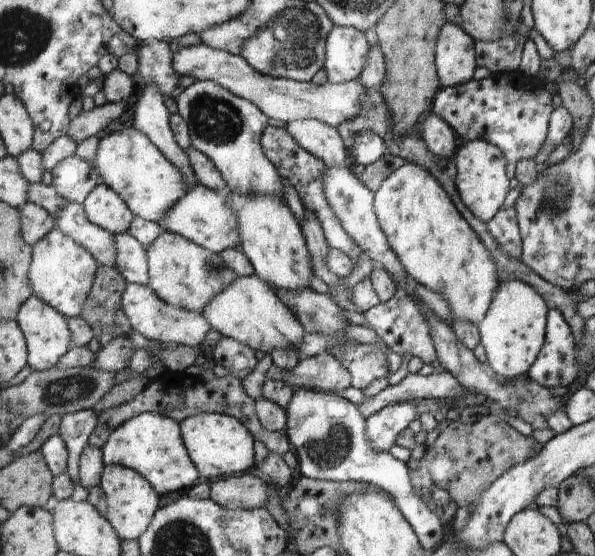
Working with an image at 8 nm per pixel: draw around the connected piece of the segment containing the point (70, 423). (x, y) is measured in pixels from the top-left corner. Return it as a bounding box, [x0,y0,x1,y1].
[59,409,97,486]

